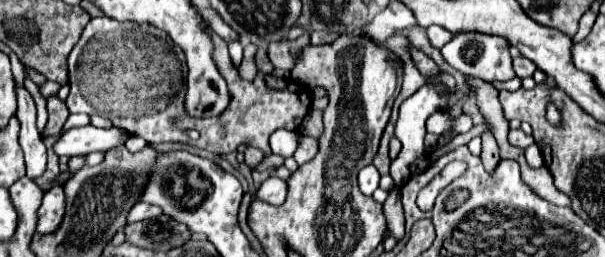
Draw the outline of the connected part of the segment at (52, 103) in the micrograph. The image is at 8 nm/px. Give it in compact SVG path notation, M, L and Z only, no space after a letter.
M50 95L46 101L48 101L48 121L46 121L46 127L44 127L42 135L50 137L50 135L60 133L60 129L62 129L62 125L64 125L70 111L68 111L66 103L56 95Z

